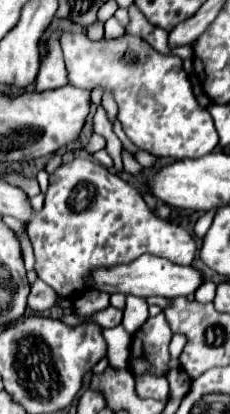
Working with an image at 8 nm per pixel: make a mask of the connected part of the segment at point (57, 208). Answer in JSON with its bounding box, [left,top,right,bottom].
[27,158,197,300]

